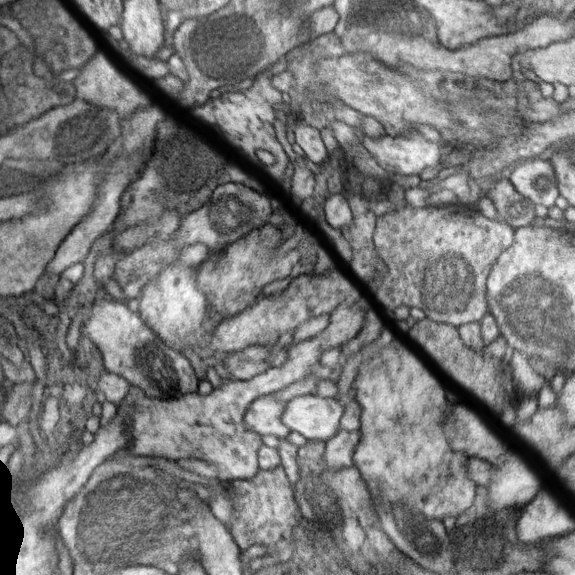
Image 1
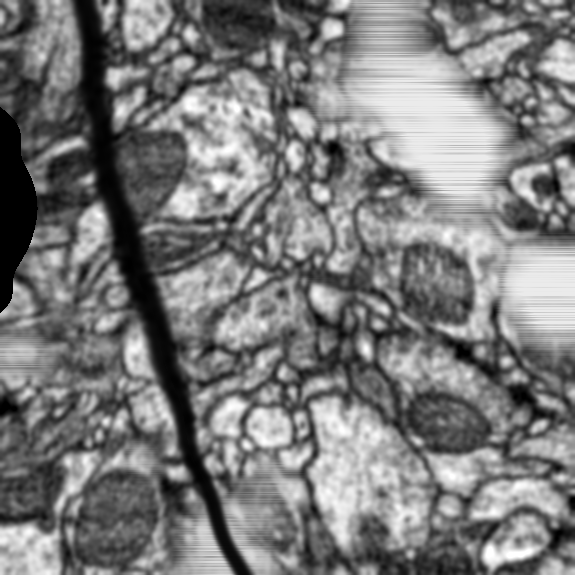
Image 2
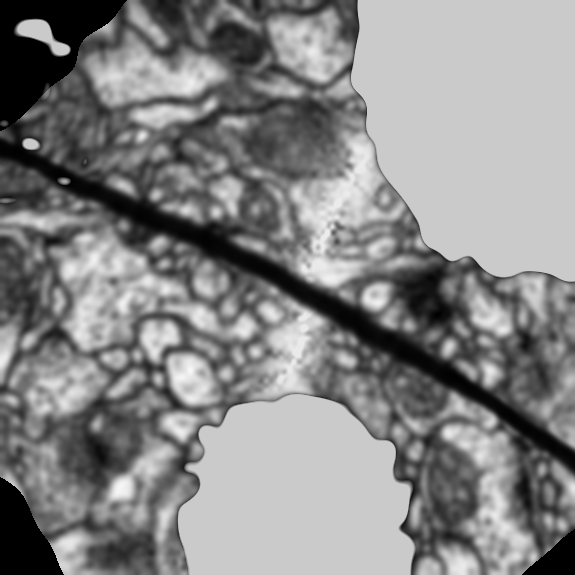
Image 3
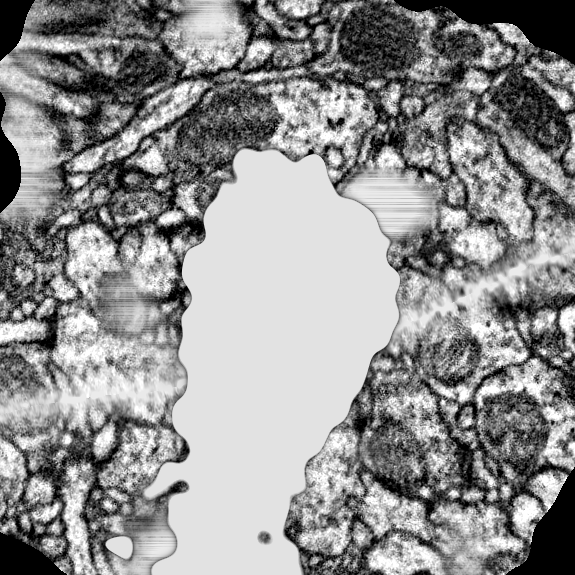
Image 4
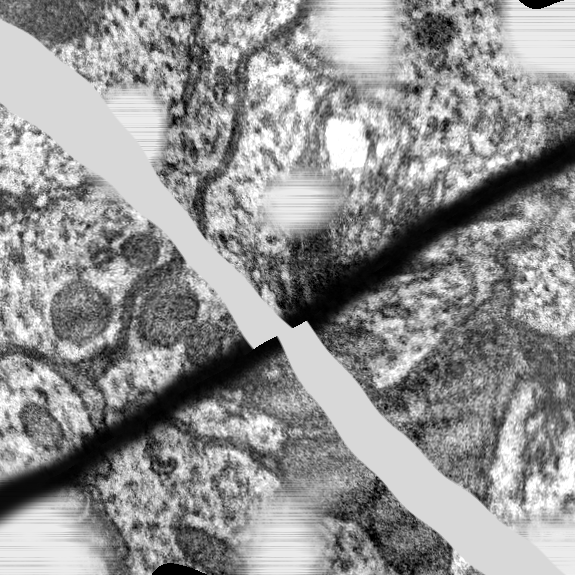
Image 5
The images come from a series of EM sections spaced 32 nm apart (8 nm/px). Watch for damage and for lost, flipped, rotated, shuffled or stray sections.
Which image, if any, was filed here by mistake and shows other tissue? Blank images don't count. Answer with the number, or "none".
5

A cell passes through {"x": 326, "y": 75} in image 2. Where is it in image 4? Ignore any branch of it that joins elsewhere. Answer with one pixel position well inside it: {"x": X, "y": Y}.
{"x": 422, "y": 140}

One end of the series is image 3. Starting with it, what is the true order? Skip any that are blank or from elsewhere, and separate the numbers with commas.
3, 1, 4, 2

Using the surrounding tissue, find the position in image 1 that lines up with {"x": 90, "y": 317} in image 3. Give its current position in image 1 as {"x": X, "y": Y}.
{"x": 224, "y": 454}

